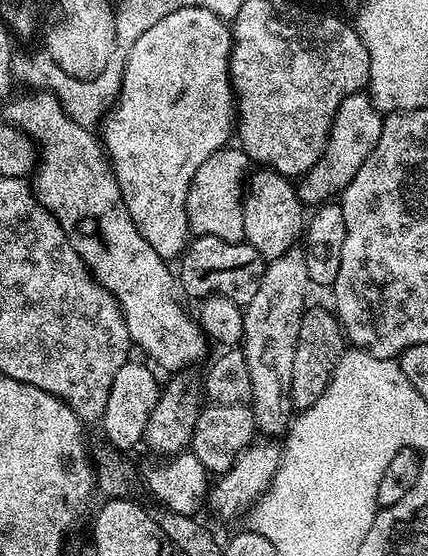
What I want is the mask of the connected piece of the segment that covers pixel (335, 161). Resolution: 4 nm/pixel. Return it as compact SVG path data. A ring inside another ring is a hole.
M357 93L346 97L338 105L336 114L332 117L332 126L324 145L323 155L305 175L299 176L295 184L296 196L301 203L323 205L333 197L339 196L354 177L354 173L358 173L362 161L366 161L366 157L382 133L383 124L381 112L376 110L367 94Z

